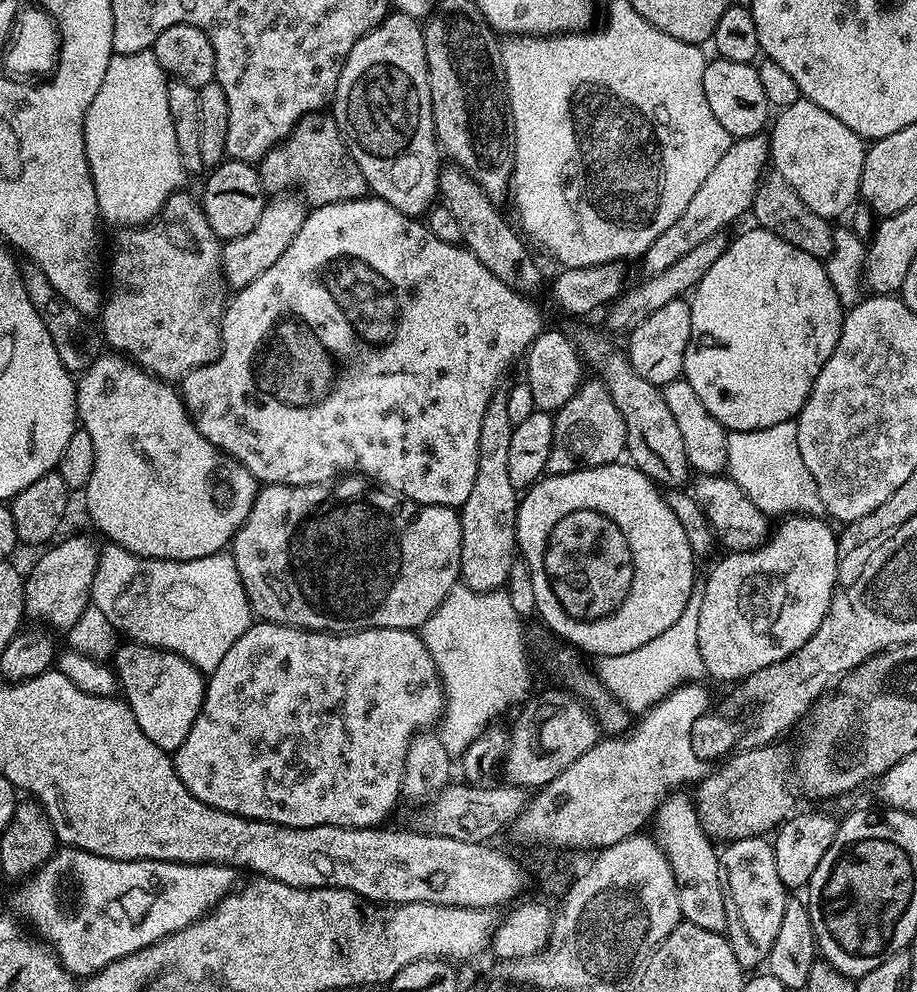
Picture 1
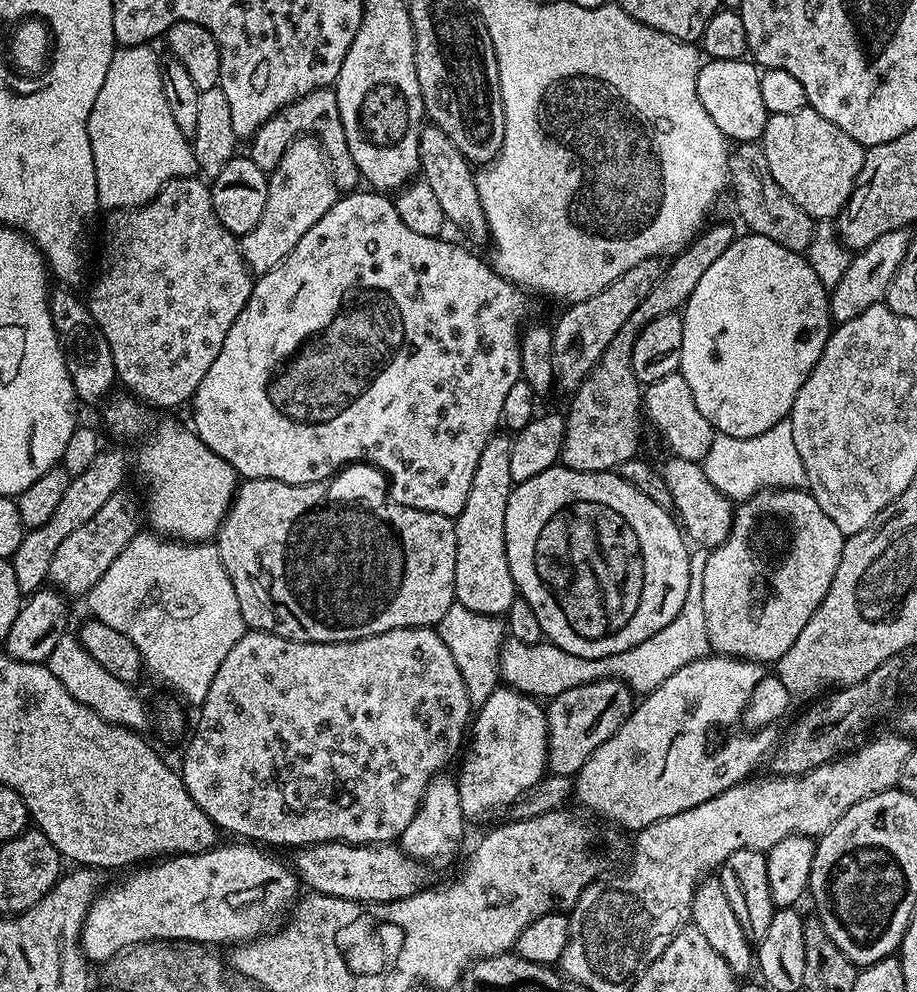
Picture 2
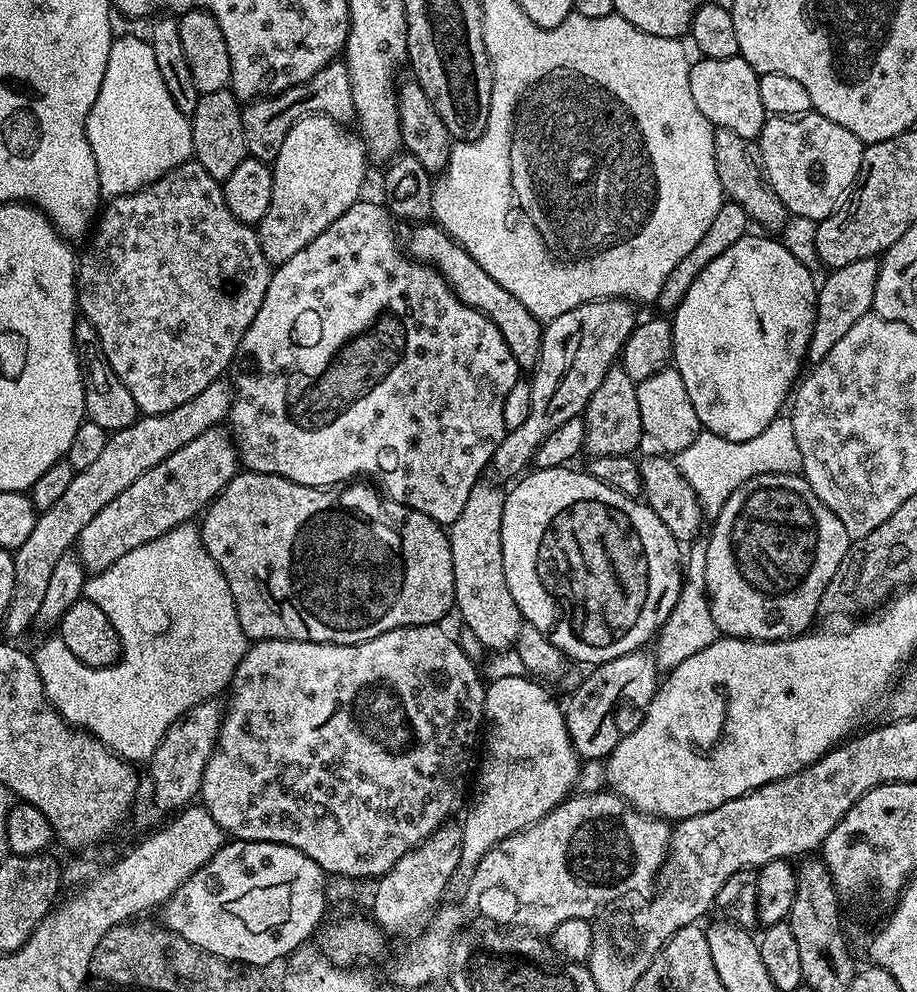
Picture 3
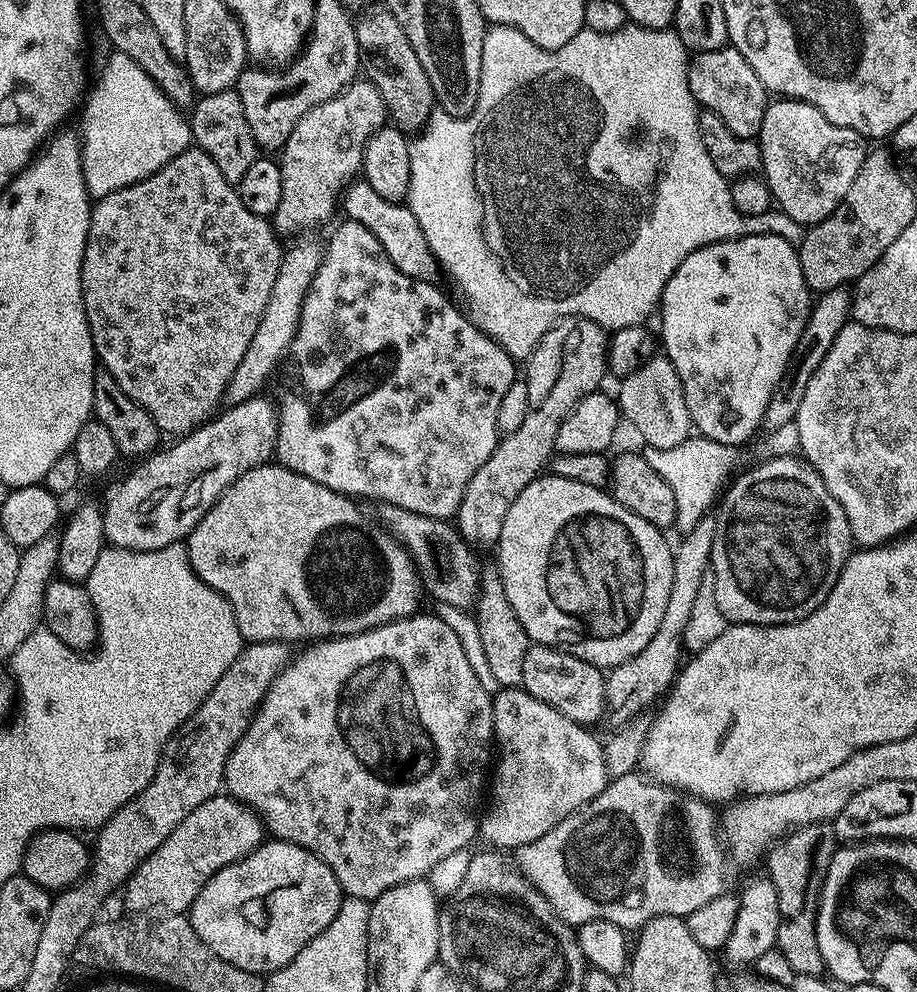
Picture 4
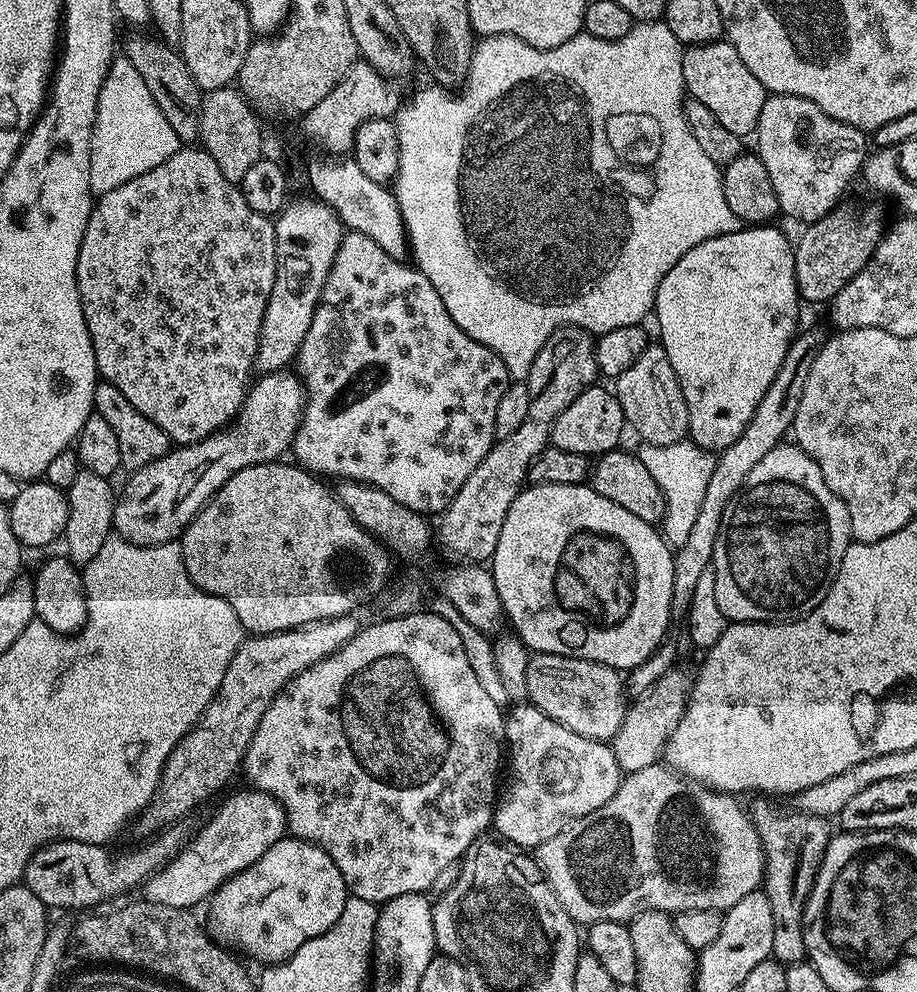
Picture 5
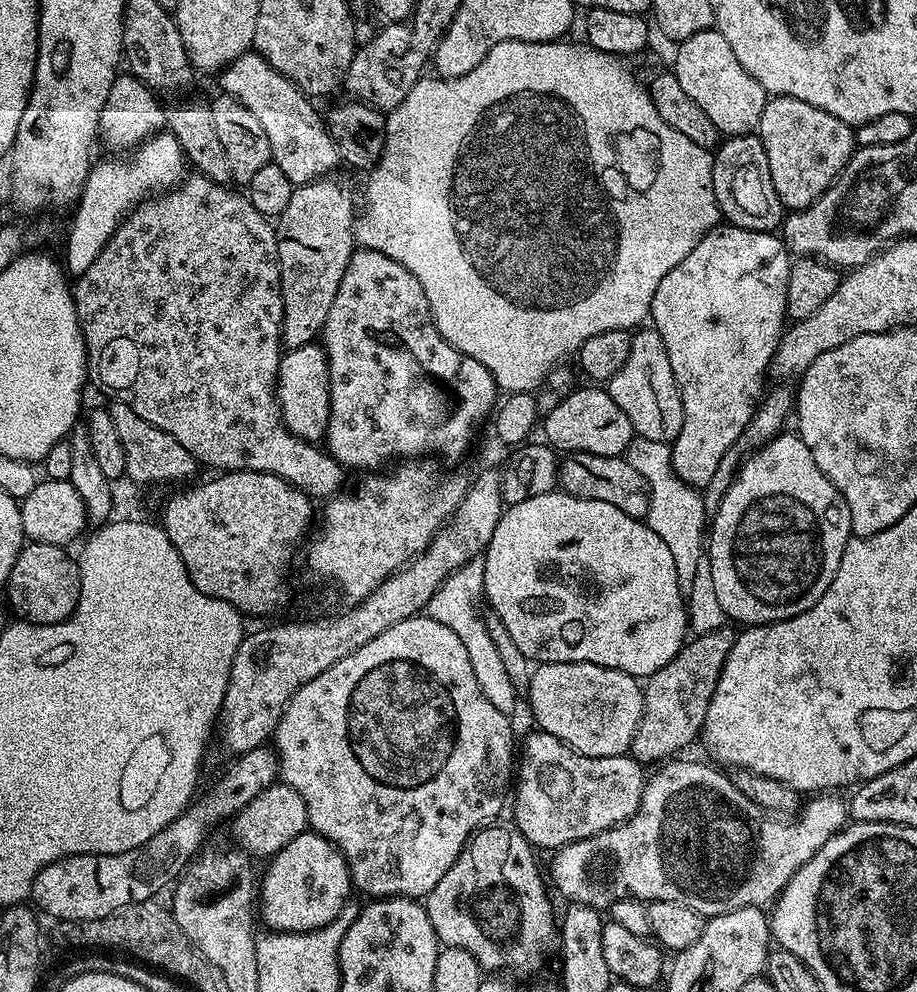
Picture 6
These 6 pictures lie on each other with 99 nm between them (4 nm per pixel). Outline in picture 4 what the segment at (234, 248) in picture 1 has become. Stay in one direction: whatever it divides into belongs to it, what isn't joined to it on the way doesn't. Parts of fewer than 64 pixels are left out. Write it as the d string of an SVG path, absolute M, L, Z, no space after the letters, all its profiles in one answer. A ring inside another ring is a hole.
M357 78L344 91L318 106L312 107L292 126L290 138L278 156L282 170L282 198L278 210L270 218L277 237L296 236L324 224L338 212L345 190L357 179L364 165L365 146L372 133L386 120L382 94L367 78Z

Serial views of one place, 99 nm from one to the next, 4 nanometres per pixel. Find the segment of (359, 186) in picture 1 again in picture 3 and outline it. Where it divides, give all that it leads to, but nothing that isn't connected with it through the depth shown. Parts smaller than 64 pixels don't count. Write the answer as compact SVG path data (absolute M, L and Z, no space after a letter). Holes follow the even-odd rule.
M337 58L306 82L294 85L276 96L261 96L245 103L242 108L242 130L246 134L248 156L254 160L271 162L278 158L282 142L292 124L304 116L329 116L340 125L347 125L356 115L354 94L350 86L350 70L343 59Z

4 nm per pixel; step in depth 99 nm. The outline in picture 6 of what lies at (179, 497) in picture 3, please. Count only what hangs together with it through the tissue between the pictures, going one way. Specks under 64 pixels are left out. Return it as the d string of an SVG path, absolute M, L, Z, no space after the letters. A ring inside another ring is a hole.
M319 343L287 349L280 357L278 403L282 409L284 427L300 440L320 442L325 439L330 418L330 382L328 355Z

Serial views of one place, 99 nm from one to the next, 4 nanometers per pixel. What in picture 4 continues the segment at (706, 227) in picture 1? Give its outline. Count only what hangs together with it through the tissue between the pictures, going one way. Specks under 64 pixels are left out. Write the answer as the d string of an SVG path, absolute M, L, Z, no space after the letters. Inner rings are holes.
M566 316L552 325L548 333L538 342L526 361L530 410L518 430L507 433L497 443L494 454L470 478L466 494L462 494L460 510L454 520L460 535L469 542L482 540L499 541L506 510L514 506L514 498L530 486L536 477L549 467L556 452L558 426L586 398L586 394L597 391L608 368L608 342L610 336L601 325L585 316Z

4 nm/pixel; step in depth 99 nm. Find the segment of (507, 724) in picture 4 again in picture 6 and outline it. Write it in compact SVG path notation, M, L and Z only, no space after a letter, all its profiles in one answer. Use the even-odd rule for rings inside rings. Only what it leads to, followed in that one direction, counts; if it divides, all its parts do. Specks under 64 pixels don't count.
M534 730L523 737L524 749L518 752L518 775L514 780L514 800L516 796L516 820L514 827L518 829L533 849L552 848L559 850L565 844L575 840L585 840L596 832L604 832L608 828L624 823L638 810L640 799L646 783L646 768L631 755L607 756L594 758L580 756L570 746L566 746L554 734L546 734Z

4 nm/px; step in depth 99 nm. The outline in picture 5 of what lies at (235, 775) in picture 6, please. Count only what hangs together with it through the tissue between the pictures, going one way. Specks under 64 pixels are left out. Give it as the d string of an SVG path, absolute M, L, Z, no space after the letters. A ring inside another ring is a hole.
M177 822L175 824L168 825L167 828L157 831L155 835L151 837L152 840L149 844L144 844L141 848L132 848L129 852L120 852L117 854L116 857L112 857L110 853L107 851L109 850L105 845L102 844L91 844L90 842L78 842L77 840L53 840L50 844L45 844L43 848L38 849L34 855L30 858L30 862L26 866L26 870L24 871L24 878L23 883L30 889L34 890L34 894L38 894L38 898L42 898L42 902L44 905L49 908L49 910L56 910L56 908L88 908L84 910L92 910L95 904L104 904L107 900L112 900L115 896L120 896L123 892L132 892L139 889L145 882L150 879L153 874L159 868L164 868L168 863L170 863L174 857L178 855L179 852L184 848L184 845L188 843L190 839L190 828L187 828L187 823L184 822Z

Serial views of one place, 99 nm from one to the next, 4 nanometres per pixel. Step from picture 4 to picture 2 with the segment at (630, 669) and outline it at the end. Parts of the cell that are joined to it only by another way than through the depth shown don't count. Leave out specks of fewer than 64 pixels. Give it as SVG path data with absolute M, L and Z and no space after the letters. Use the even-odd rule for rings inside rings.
M595 680L574 690L551 697L546 704L548 718L548 763L547 771L554 776L575 777L580 767L588 761L622 726L634 707L634 693L621 680Z

